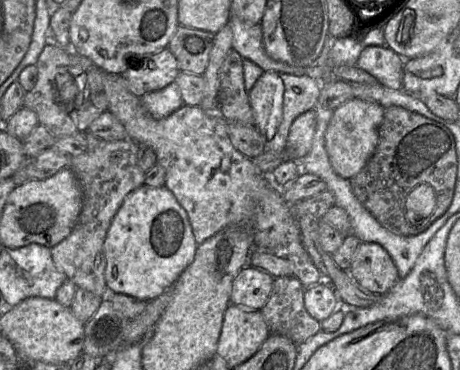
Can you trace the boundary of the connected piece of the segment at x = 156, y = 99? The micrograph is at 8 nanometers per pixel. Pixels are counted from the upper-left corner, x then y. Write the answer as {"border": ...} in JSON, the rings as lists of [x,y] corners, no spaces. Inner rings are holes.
{"border":[[[175,82],[165,88],[140,97],[144,110],[154,119],[163,119],[183,105],[179,87]]]}

